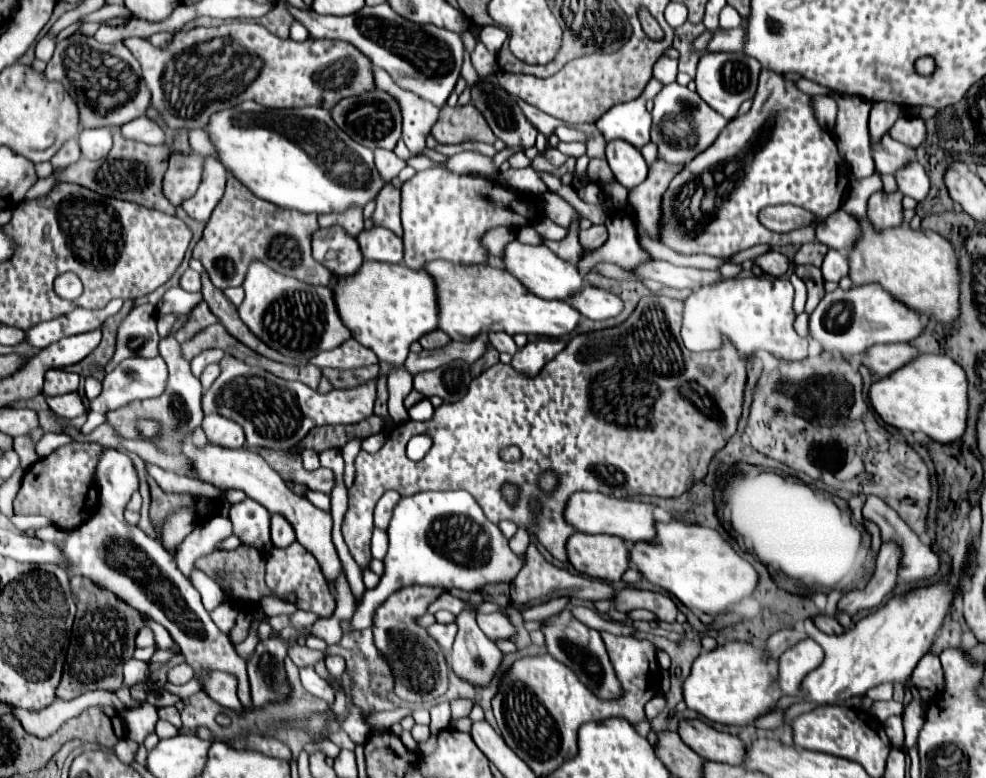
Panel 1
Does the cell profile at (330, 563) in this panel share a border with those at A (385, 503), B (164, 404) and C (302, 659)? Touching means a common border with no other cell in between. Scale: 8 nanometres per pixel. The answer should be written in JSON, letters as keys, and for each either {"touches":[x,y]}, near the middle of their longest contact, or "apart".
{"A":"apart","B":{"touches":[182,445]},"C":"apart"}

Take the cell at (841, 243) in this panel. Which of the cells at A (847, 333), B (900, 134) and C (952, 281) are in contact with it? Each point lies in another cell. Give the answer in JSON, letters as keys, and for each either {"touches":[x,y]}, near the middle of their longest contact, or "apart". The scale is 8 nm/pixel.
{"A":"apart","B":"apart","C":{"touches":[858,237]}}

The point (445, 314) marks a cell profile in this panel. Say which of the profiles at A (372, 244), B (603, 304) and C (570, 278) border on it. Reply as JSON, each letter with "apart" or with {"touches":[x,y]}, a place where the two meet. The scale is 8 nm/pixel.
{"A":"apart","B":{"touches":[575,309]},"C":{"touches":[533,292]}}

